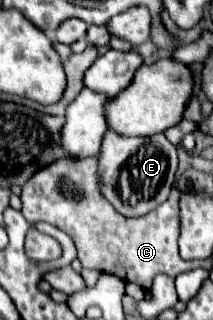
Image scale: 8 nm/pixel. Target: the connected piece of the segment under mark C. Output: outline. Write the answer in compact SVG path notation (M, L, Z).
M97 157L79 161L61 159L41 167L25 181L21 187L21 213L29 223L45 221L65 231L75 241L83 267L113 273L125 281L133 281L149 289L157 273L177 277L195 265L193 261L183 261L179 257L179 197L181 193L173 187L169 199L161 203L161 207L143 217L129 219L117 213L111 203L105 203L105 197L101 195L97 183Z

